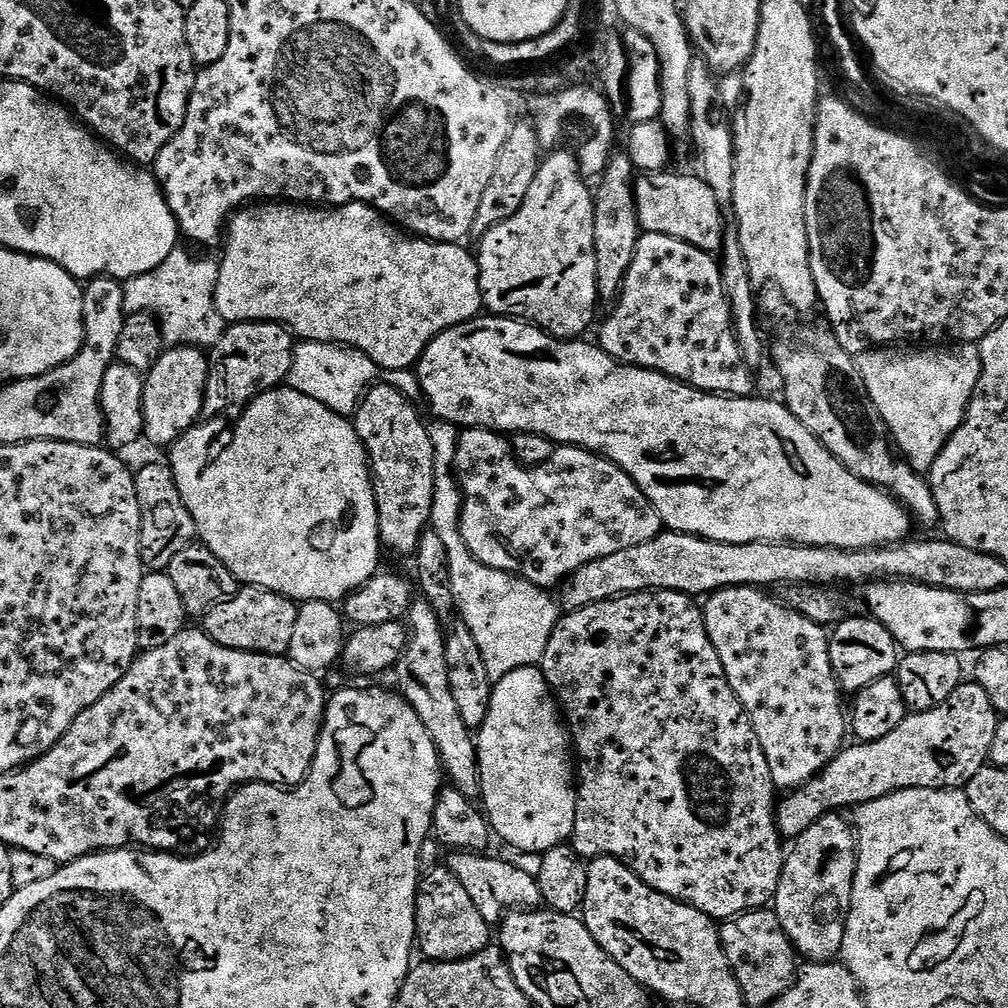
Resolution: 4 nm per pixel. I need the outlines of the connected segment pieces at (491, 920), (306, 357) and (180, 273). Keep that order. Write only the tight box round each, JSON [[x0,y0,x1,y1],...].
[[447,851,544,926],[286,340,382,418],[124,250,226,350]]

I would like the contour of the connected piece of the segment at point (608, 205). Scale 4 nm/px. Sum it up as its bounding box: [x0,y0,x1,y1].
[594,155,642,301]

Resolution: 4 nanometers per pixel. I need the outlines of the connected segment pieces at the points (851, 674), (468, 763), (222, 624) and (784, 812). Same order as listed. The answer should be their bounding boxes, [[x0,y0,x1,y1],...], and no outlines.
[[828,615,902,694],[394,598,481,798],[202,590,299,656],[776,682,1001,838]]

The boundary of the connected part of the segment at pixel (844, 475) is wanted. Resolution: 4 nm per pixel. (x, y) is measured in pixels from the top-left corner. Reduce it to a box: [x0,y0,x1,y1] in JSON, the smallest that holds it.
[420,315,914,552]

